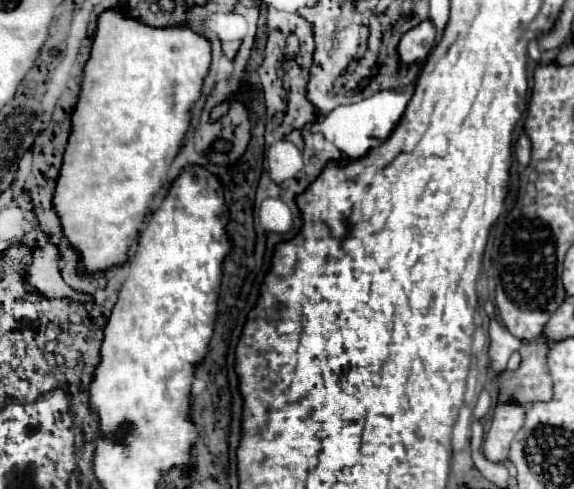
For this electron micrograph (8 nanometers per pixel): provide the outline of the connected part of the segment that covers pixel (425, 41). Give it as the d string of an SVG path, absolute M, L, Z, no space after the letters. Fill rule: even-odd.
M429 19L407 31L399 43L399 55L403 65L411 65L417 59L417 49L431 49L435 45L435 37L437 29Z

